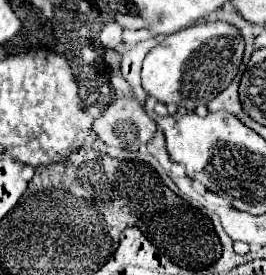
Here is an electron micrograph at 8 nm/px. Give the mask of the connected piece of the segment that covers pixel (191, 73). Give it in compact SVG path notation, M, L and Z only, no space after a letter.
M198 21L192 27L164 37L164 41L146 55L142 67L142 87L156 101L174 103L180 109L194 111L198 105L206 105L208 101L212 101L220 91L224 91L224 87L228 87L228 83L232 83L232 79L238 73L238 67L242 65L244 47L244 37L238 31L238 27L226 21Z

